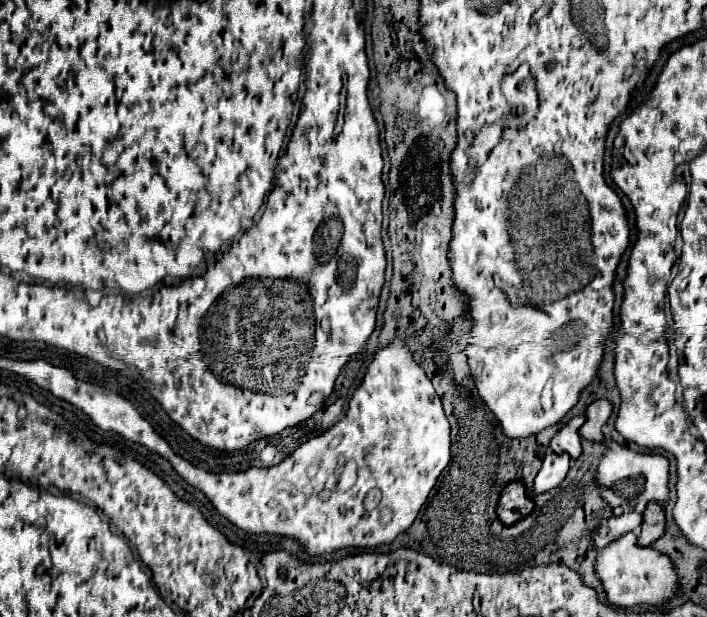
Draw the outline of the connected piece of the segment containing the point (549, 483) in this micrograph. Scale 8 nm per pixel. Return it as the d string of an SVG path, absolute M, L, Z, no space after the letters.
M548 450L548 454L544 456L544 462L542 462L542 468L534 478L534 492L542 494L542 492L548 492L554 486L558 486L564 480L568 468L570 468L568 454L554 454L552 450Z

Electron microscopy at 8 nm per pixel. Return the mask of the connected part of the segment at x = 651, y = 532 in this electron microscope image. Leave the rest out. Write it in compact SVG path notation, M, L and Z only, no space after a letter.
M648 502L648 506L642 512L644 522L640 524L640 536L638 536L638 544L640 546L650 546L654 540L658 540L664 534L664 526L666 526L666 518L664 518L664 510L658 502Z

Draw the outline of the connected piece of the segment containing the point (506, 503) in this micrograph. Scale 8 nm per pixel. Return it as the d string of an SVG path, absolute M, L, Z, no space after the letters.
M510 482L502 490L496 512L504 524L514 524L520 518L528 516L532 510L534 510L534 502L526 494L526 488L522 482Z

